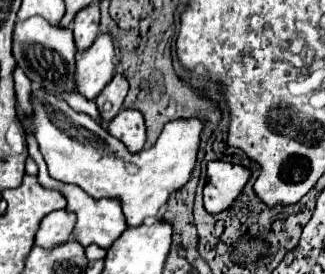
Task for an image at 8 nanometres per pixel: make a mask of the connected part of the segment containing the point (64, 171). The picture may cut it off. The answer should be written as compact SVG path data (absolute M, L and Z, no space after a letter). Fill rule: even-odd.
M32 89L30 103L32 113L18 115L18 121L26 133L36 137L40 153L48 165L48 173L58 181L78 185L94 199L120 199L126 223L130 227L140 225L146 217L158 217L170 195L184 187L192 177L200 135L206 125L206 121L198 115L170 121L152 147L142 149L140 153L128 153L128 147L112 137L98 121L86 113L72 111L64 99L48 93L46 89Z

